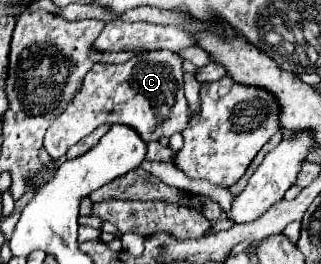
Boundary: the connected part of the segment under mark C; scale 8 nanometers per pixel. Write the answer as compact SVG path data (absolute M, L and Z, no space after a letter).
M141 51L141 55L135 55L133 59L125 63L95 63L91 71L83 79L81 91L73 97L73 101L67 105L67 109L51 123L45 135L45 149L53 159L59 159L65 155L65 151L87 137L93 129L97 129L103 123L123 123L137 131L141 131L143 141L155 141L161 135L171 137L175 131L183 131L189 117L187 117L187 99L183 95L183 57L175 51Z

